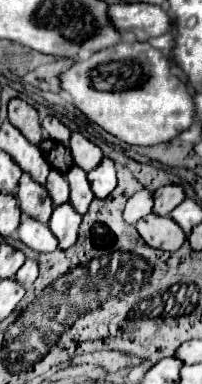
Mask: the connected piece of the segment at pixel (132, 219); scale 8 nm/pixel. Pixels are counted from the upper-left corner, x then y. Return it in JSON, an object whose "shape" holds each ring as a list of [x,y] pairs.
{"shape":[[[142,189],[138,193],[134,193],[128,203],[126,203],[126,209],[124,209],[124,219],[126,223],[130,225],[136,225],[138,219],[142,219],[144,215],[152,213],[152,207],[154,207],[154,193],[150,189]]]}

